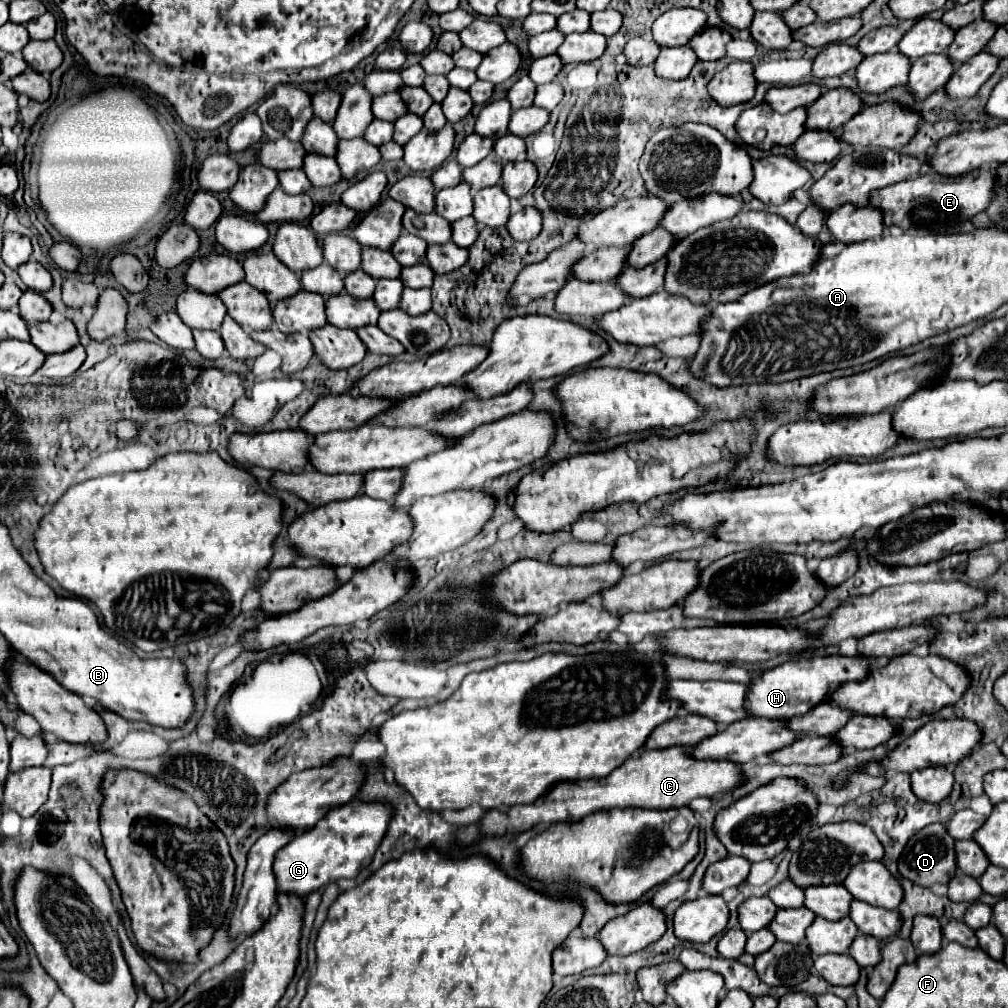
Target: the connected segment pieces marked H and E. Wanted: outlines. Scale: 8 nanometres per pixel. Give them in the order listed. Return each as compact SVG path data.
M827 655L827 657L813 657L813 659L793 659L773 669L767 669L763 675L755 677L747 685L745 695L745 711L749 717L765 717L765 719L789 719L801 717L813 705L819 705L845 681L861 681L867 673L867 659L857 657L843 657L843 655Z
M975 169L959 177L943 177L939 173L919 175L915 179L905 179L897 185L877 189L869 195L869 205L879 209L885 225L897 225L901 229L941 229L953 227L969 217L987 209L993 197L993 171Z

